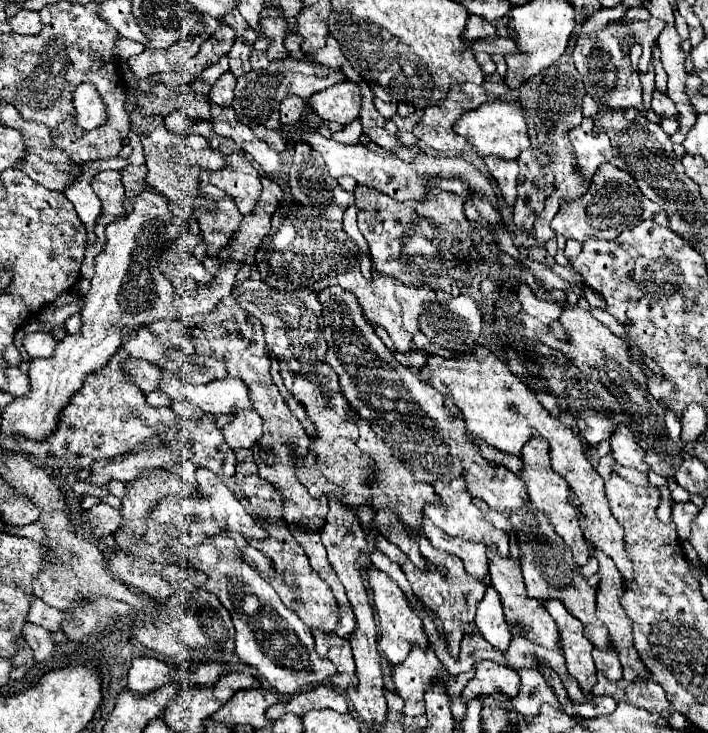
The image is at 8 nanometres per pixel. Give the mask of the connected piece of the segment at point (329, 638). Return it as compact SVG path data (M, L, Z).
M313 630L313 636L315 636L317 654L329 658L337 666L339 674L341 668L355 668L349 640L339 638L335 632L323 632L323 630Z

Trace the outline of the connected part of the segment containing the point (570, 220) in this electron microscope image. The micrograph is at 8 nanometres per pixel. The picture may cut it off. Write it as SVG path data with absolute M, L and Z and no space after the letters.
M603 164L597 170L597 180L593 178L589 190L575 202L565 204L565 208L561 208L557 212L557 216L551 222L551 228L565 236L567 240L577 240L577 242L585 242L585 238L601 238L601 240L615 240L625 228L637 226L643 220L653 220L659 224L665 224L665 212L651 202L647 196L643 196L643 192L639 190L635 178L625 172L619 170L613 164Z

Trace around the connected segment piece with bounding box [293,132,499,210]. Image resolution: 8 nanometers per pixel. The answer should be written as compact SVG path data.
M297 132L297 136L293 136L293 140L305 140L317 152L321 152L321 156L323 156L323 160L325 160L325 164L329 168L329 174L333 178L353 176L357 180L357 184L381 190L383 194L389 194L395 200L421 200L421 202L425 202L425 200L431 198L431 188L435 186L437 180L459 178L469 186L473 196L489 200L491 206L495 210L499 210L499 198L493 192L493 186L491 186L489 178L483 176L471 162L467 162L463 158L443 158L443 156L439 158L439 156L433 156L433 154L427 154L427 152L417 152L417 156L411 162L405 162L393 152L377 154L377 152L373 152L367 146L361 146L361 144L345 146L345 144L339 144L339 142L331 140L331 138L323 138L317 132L313 132L313 134Z

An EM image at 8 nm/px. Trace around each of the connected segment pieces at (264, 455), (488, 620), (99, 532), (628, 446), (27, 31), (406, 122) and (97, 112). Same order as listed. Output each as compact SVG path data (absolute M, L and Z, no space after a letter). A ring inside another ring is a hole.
M229 296L219 302L217 310L203 314L203 326L199 328L199 338L195 340L195 350L197 350L197 354L223 358L227 364L227 372L231 376L245 380L245 384L251 390L249 394L253 398L255 412L265 422L265 438L261 438L261 442L257 442L257 446L253 446L259 474L265 480L273 482L277 486L277 490L281 492L283 502L285 502L285 506L283 506L285 522L295 524L307 532L317 532L325 524L327 498L309 496L309 492L305 490L305 486L301 486L301 482L297 478L297 462L305 460L311 442L309 442L309 436L305 434L303 426L291 414L287 402L283 400L283 396L279 394L277 386L271 380L269 356L265 352L267 346L265 346L265 336L263 336L263 324L253 314L243 310L233 296Z
M489 588L485 592L485 596L477 608L475 626L491 646L497 646L501 652L507 650L511 634L509 634L509 628L503 620L503 604L501 604L497 590Z
M99 502L91 510L85 512L83 516L83 528L89 530L95 536L109 536L121 528L121 512L105 502Z
M627 426L615 428L611 436L611 450L621 466L629 466L645 474L651 470L651 466L645 462L645 450L637 444L637 438Z
M19 10L13 18L9 18L9 24L13 32L23 34L23 36L35 36L43 28L39 12L31 12L31 10Z
M393 116L391 120L397 124L397 134L395 134L395 138L397 138L403 146L407 146L407 148L415 146L415 144L417 144L417 138L415 138L415 134L413 134L413 128L415 128L415 124L417 124L417 116L407 116L407 118Z
M93 84L77 86L73 94L73 106L75 106L77 126L93 130L101 126L101 122L105 122L105 104L101 102L97 90L93 90Z

